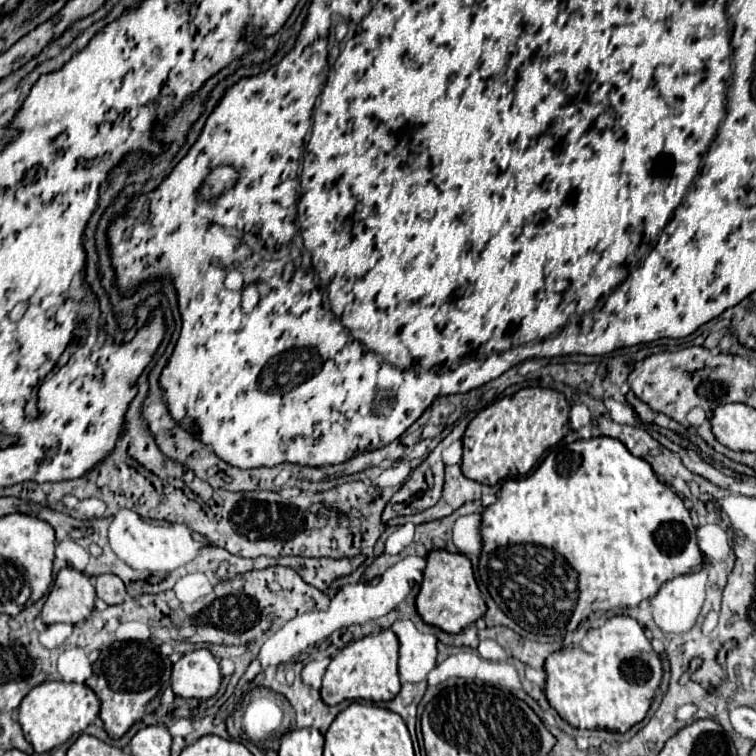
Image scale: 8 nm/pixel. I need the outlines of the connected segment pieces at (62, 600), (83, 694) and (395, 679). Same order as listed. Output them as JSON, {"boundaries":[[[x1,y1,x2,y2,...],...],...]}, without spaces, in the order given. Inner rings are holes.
{"boundaries":[[[71,567,59,571,53,589,43,605,41,619,45,625,85,621,95,603,95,587,91,579]],[[49,681,33,687,19,705,19,725,23,729,25,739,33,745,37,753,51,751,53,747,63,745,73,735,85,731,89,723,99,715,99,699,87,687,79,683,65,683,65,681]],[[383,629,377,635,371,633,367,637,361,637,353,643,349,643,343,651,339,651,323,677,321,697,327,705,337,705,345,699,365,699,365,701,391,701,399,689,399,641,397,635,391,629]]]}

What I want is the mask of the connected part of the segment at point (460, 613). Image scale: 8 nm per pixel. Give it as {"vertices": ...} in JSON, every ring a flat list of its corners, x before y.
{"vertices":[[435,549,429,553,421,591,417,595,417,611,425,623,439,627,445,633,459,633,485,615,487,605,475,583,471,561,465,555,449,553,443,549]]}

